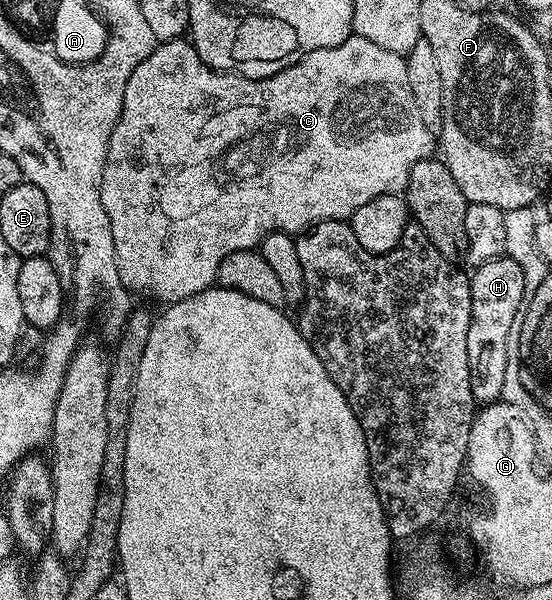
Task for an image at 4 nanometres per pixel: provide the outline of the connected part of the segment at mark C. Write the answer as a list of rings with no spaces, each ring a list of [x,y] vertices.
[[[352,33],[340,47],[322,47],[317,49],[313,53],[306,55],[301,61],[289,65],[289,69],[281,69],[281,73],[277,73],[273,77],[265,77],[264,79],[250,79],[244,75],[236,75],[234,71],[214,71],[208,63],[201,61],[195,44],[186,38],[180,37],[160,42],[153,49],[153,53],[149,53],[149,57],[145,57],[145,61],[141,61],[141,65],[137,65],[137,69],[133,69],[133,77],[129,77],[129,85],[125,85],[123,112],[113,129],[113,133],[109,137],[109,149],[105,157],[105,173],[101,177],[101,205],[105,205],[105,213],[109,213],[113,245],[115,246],[117,273],[128,292],[134,293],[136,296],[138,296],[137,294],[148,295],[151,299],[160,299],[160,304],[163,305],[185,301],[185,297],[193,297],[197,293],[207,290],[208,287],[215,283],[217,269],[221,265],[221,261],[225,261],[225,257],[229,257],[229,253],[234,251],[250,251],[258,248],[259,243],[264,237],[274,231],[302,233],[314,227],[316,223],[323,223],[327,219],[350,220],[352,213],[357,209],[361,209],[361,205],[365,205],[368,201],[373,201],[373,197],[398,195],[406,192],[407,182],[409,181],[409,169],[413,169],[413,165],[417,165],[417,161],[432,158],[432,155],[433,133],[427,128],[425,121],[421,121],[421,113],[417,113],[417,100],[414,99],[413,89],[409,86],[406,58],[393,53],[389,49],[381,49],[381,45],[373,45],[373,41],[365,41],[365,37]]]

